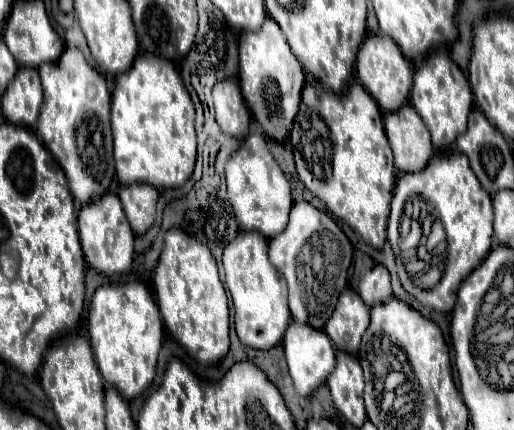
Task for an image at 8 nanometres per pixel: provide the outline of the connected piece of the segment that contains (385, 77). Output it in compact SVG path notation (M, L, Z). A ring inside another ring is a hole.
M369 36L361 44L361 50L357 54L357 76L383 110L395 110L409 100L413 85L412 64L409 64L403 52L399 52L399 46L387 36Z

